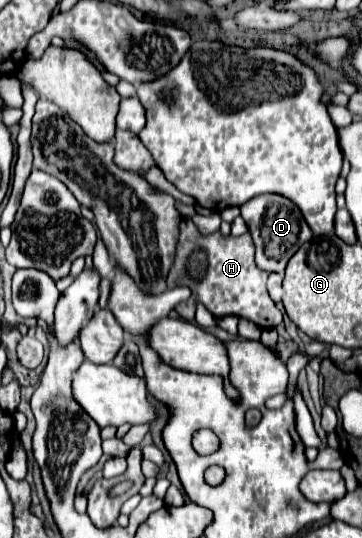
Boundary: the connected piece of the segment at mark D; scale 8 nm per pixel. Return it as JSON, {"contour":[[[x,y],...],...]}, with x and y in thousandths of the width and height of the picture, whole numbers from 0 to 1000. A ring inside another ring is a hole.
{"contour":[[[768,359],[713,362],[713,366],[691,370],[685,377],[674,377],[663,385],[663,392],[669,392],[669,407],[680,411],[685,429],[707,452],[707,493],[740,507],[746,504],[785,507],[796,481],[829,463],[834,452],[845,452],[862,441],[862,429],[856,429],[851,414],[840,411],[829,388],[790,366],[773,366]]]}

